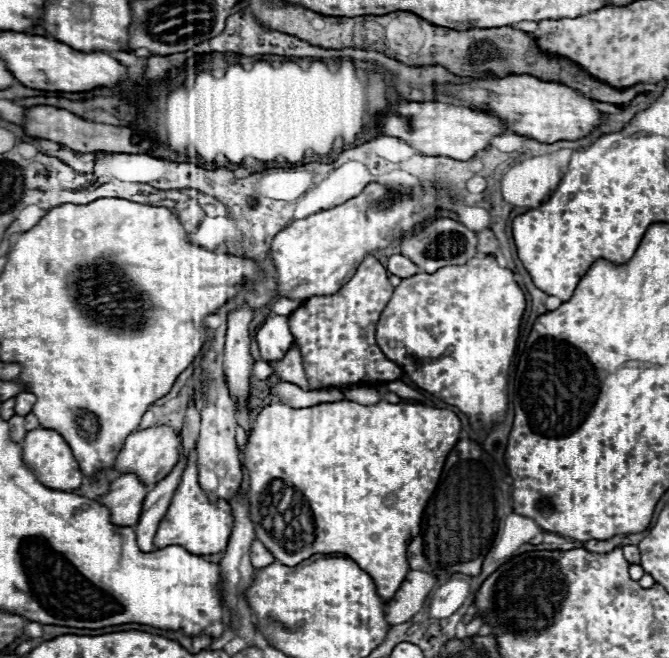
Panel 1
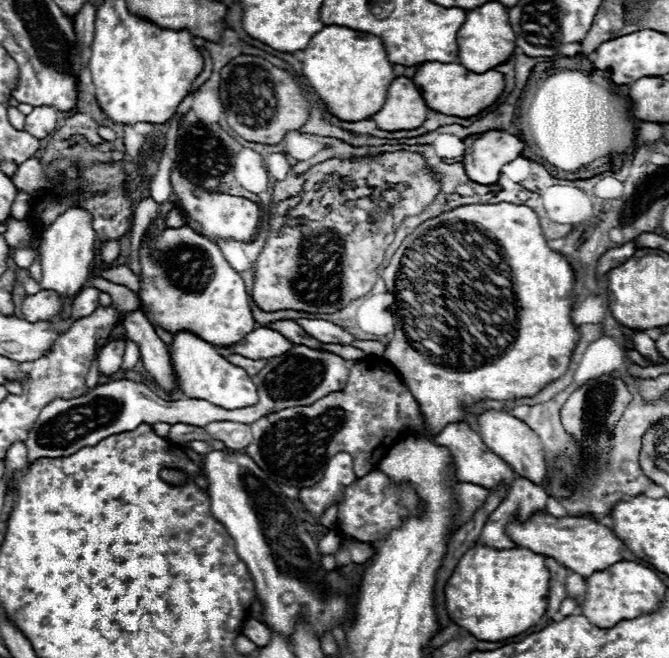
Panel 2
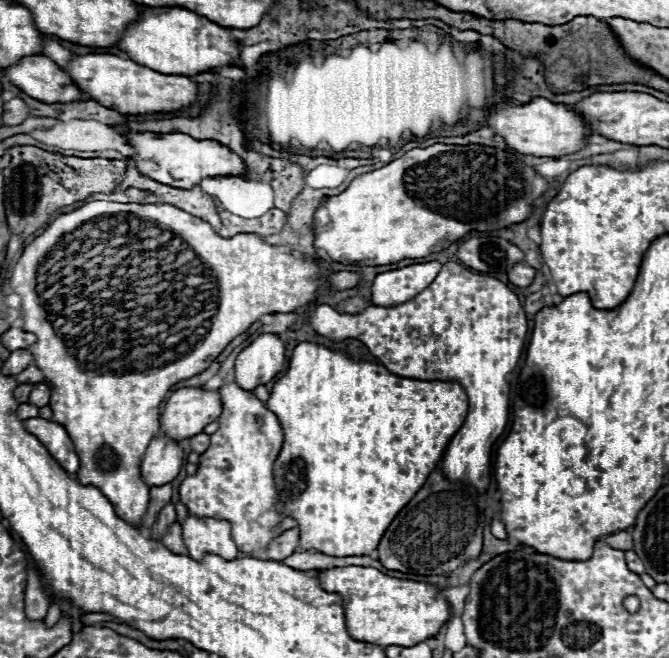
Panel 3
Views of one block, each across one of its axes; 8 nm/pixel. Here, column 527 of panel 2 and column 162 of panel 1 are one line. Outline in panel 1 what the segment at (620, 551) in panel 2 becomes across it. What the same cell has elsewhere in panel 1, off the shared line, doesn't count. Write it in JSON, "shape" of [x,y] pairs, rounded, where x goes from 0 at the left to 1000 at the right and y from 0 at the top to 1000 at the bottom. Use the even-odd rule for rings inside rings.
{"shape":[[[287,687],[281,708],[272,720],[272,729],[254,760],[251,778],[245,790],[239,793],[239,802],[230,815],[230,827],[236,833],[248,833],[257,827],[266,827],[278,833],[287,842],[326,842],[338,833],[341,818],[350,802],[350,784],[347,772],[338,760],[323,760],[317,763],[308,748],[296,739],[296,714],[293,714],[293,687]]]}

